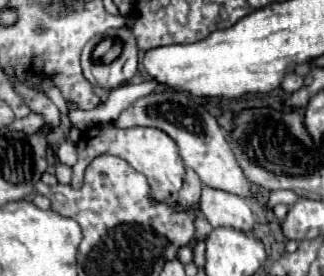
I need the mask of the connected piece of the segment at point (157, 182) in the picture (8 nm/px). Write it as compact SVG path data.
M101 123L101 125L97 125L97 129L89 129L85 133L85 137L81 137L79 143L77 143L79 161L71 167L73 169L71 187L79 189L83 185L85 167L93 161L93 157L97 157L101 153L117 155L117 157L125 159L135 171L139 171L141 175L145 175L147 183L151 187L151 199L155 199L155 201L167 201L167 199L171 199L181 189L183 175L185 175L183 161L179 157L175 141L165 131L161 131L161 129L155 129L155 127L119 129L113 123Z

